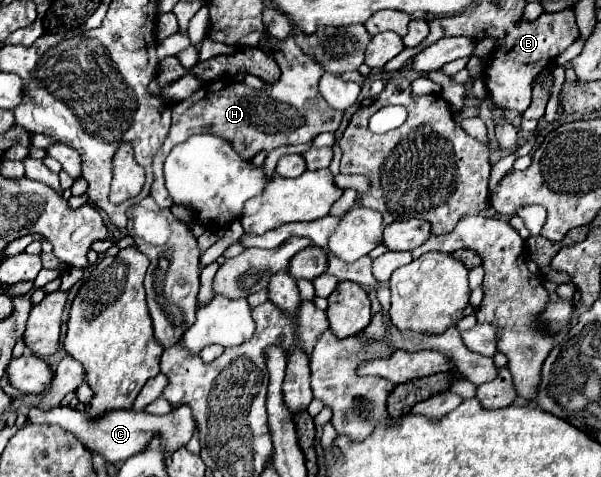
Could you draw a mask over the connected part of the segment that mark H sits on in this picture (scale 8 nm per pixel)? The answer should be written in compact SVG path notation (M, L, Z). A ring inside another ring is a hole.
M280 46L279 51L273 55L282 71L279 82L275 82L273 86L267 86L263 90L255 90L255 88L249 88L249 86L241 86L239 82L235 82L235 84L209 82L203 88L205 94L193 94L191 98L181 100L181 102L177 102L173 106L173 124L171 124L171 130L169 130L163 146L157 150L157 154L153 158L155 180L153 180L153 186L151 186L151 198L157 202L159 208L171 208L173 206L173 202L169 200L169 194L167 194L167 190L163 186L163 162L165 162L165 156L169 154L169 150L177 142L187 140L193 134L203 134L203 132L217 134L217 136L221 136L225 140L231 140L231 144L237 148L237 152L241 154L241 158L253 158L259 150L267 150L269 152L273 148L285 146L285 144L307 144L317 134L321 134L321 132L335 132L339 128L343 112L329 108L329 104L325 104L325 100L317 92L317 82L319 82L319 78L323 76L325 70L315 60L311 60L307 54L303 54L301 48L297 48L297 66L291 66L291 68L295 68L295 72L283 72L283 46Z

